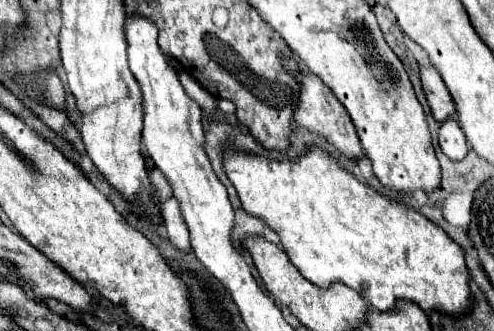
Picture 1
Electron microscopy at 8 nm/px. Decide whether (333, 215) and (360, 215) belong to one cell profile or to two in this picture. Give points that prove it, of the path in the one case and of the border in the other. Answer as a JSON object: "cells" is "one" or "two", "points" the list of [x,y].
{"cells":"one","points":[[348,217]]}

